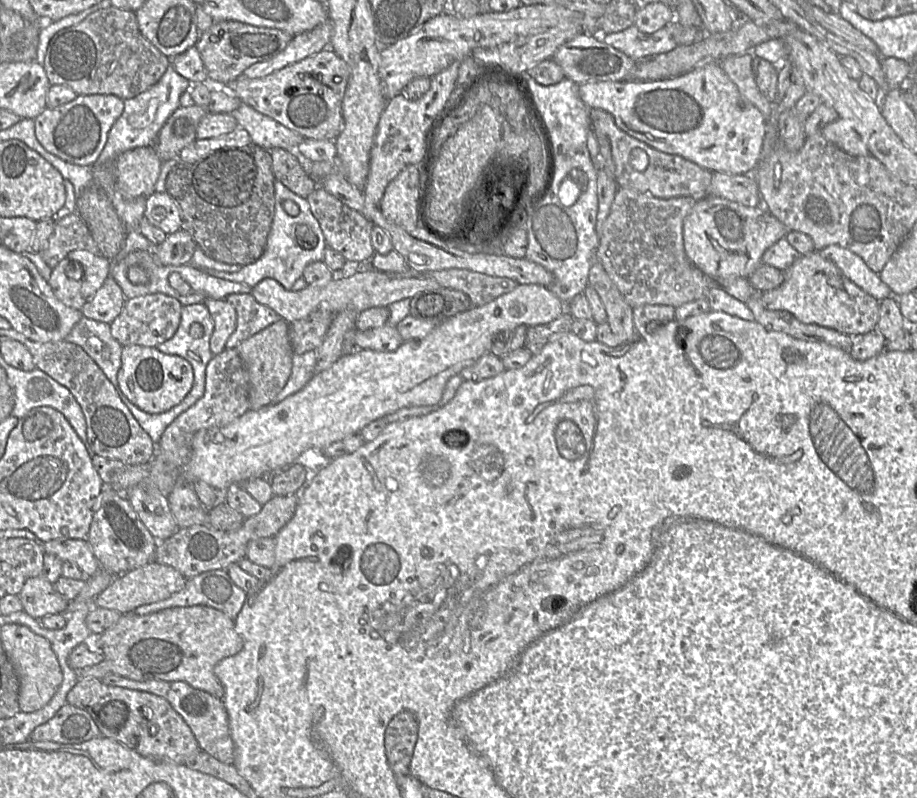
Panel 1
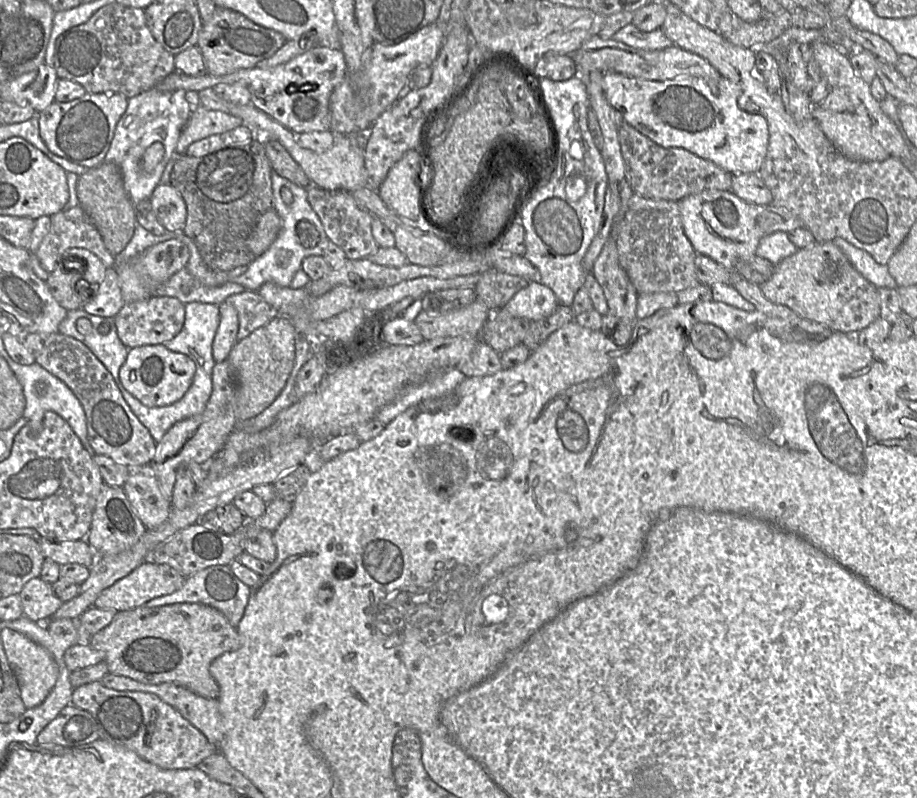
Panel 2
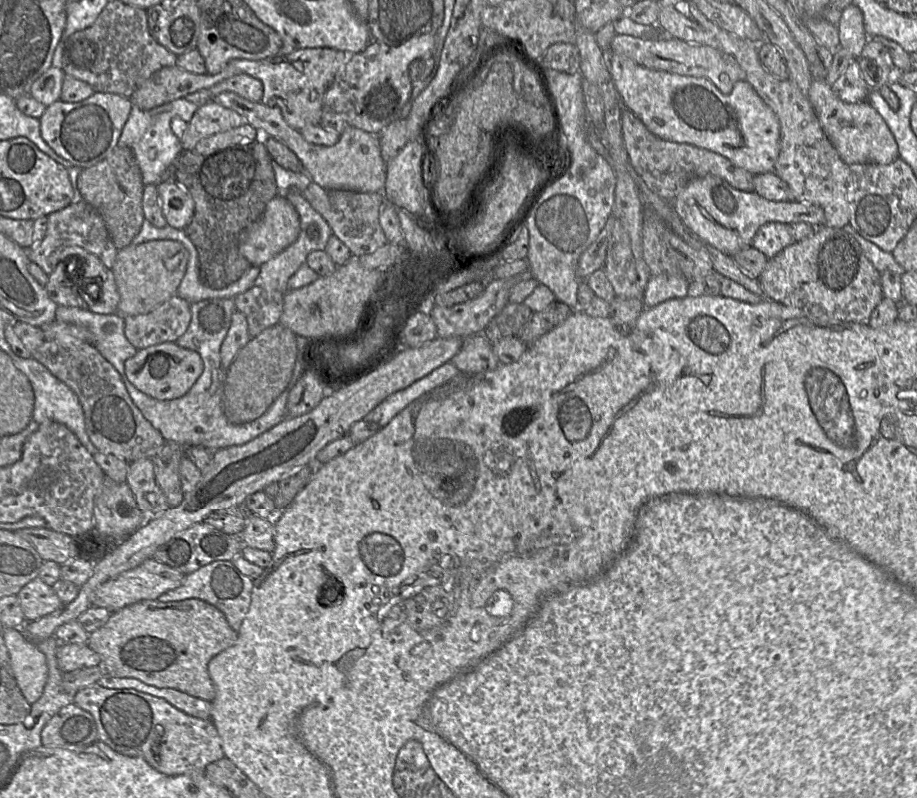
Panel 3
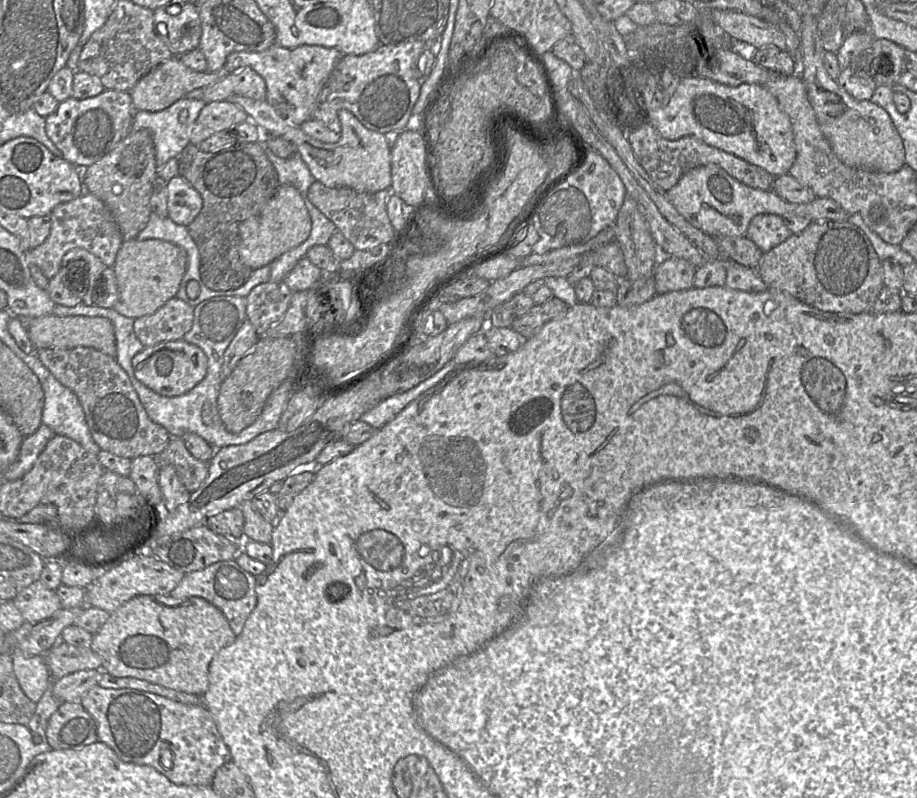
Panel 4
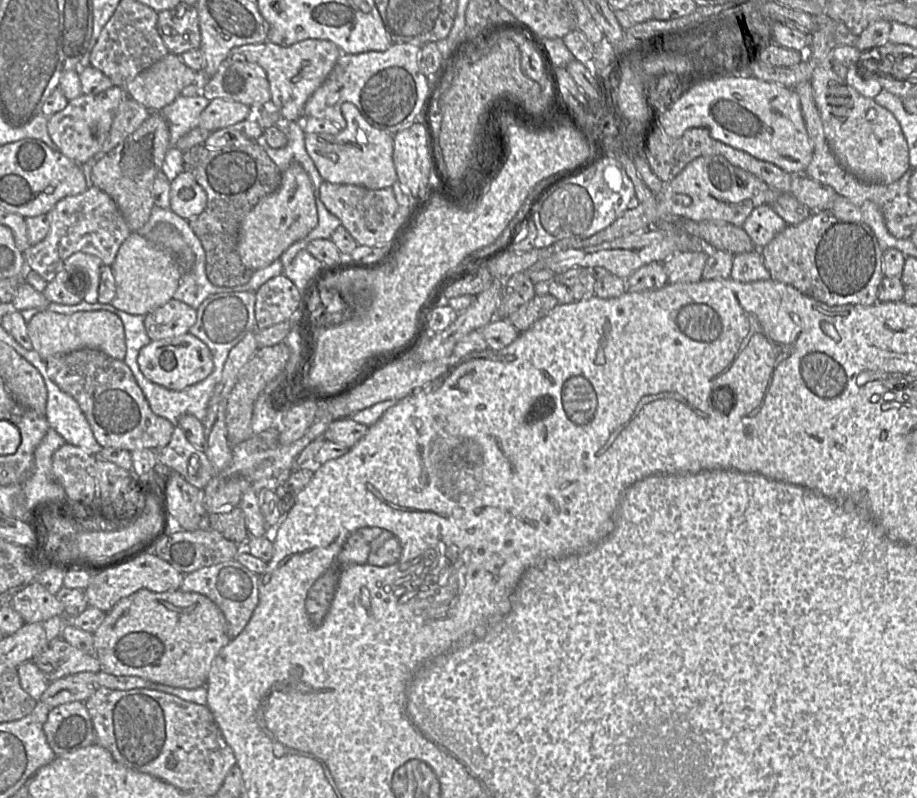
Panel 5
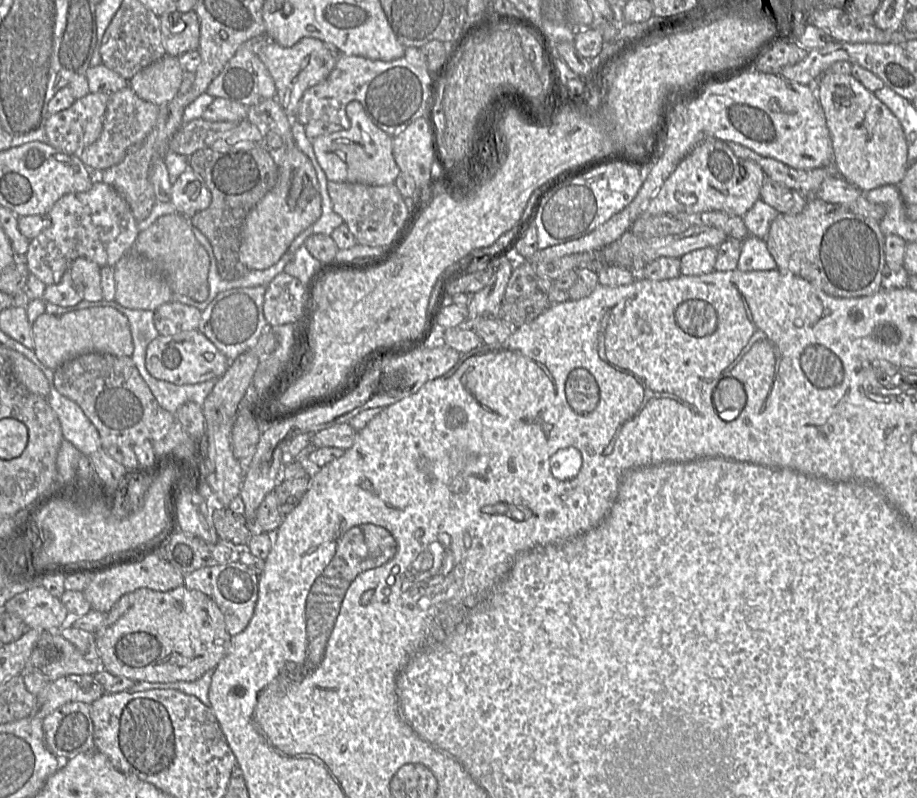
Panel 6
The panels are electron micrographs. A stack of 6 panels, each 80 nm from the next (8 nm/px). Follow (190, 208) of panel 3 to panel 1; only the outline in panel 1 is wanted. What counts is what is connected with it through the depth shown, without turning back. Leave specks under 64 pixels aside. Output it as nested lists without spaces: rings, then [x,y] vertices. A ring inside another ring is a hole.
[[[154,192],[147,197],[144,217],[167,235],[182,228],[180,209],[175,200],[166,192]]]

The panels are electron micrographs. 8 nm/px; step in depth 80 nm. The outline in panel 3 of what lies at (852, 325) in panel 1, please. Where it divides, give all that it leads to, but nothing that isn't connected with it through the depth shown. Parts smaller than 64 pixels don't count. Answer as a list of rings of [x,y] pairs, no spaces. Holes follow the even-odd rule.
[[[825,225],[815,227],[814,233],[801,241],[795,241],[769,259],[764,271],[757,279],[764,297],[786,306],[796,307],[816,323],[838,325],[843,323],[868,323],[876,306],[882,300],[881,273],[865,255],[852,229],[832,228]]]

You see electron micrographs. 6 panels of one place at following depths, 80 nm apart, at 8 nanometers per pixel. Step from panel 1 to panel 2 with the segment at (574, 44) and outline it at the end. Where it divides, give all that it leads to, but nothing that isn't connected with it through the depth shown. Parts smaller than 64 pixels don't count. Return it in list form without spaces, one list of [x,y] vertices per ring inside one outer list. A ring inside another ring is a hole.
[[[595,35],[585,41],[580,49],[571,55],[577,67],[577,74],[600,71],[603,74],[619,73],[633,78],[653,81],[696,76],[707,80],[713,93],[715,95],[719,94],[717,84],[722,75],[705,58],[683,50],[676,45],[661,50],[643,50],[613,39],[605,40]]]

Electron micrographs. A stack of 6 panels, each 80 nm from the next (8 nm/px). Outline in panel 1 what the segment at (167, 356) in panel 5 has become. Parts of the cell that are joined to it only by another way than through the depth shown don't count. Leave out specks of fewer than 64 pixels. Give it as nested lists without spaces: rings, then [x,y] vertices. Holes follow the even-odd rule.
[[[139,345],[122,348],[117,381],[123,394],[142,411],[159,414],[178,405],[190,392],[194,380],[191,364],[177,355],[164,354],[157,347]]]

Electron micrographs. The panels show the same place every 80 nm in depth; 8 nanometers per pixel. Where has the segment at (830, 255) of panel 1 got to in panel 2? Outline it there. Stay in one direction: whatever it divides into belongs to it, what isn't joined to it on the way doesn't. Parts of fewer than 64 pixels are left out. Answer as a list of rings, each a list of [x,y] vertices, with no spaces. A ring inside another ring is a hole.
[[[835,238],[832,242],[840,248],[853,267],[875,287],[898,288],[887,265],[879,264],[868,252],[842,238]]]

